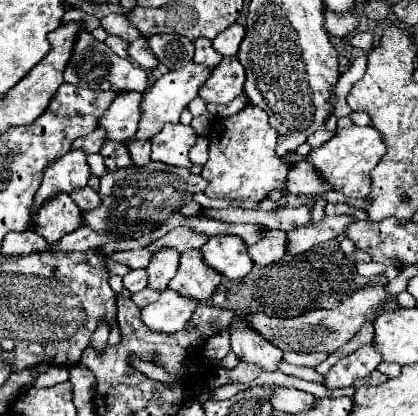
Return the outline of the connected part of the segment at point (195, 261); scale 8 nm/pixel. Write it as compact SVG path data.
M188 250L184 254L180 254L180 264L178 264L178 272L176 276L168 282L168 288L178 292L184 298L196 300L196 302L206 302L212 292L216 290L216 286L220 284L218 272L214 272L212 268L206 268L200 260L200 252L198 250Z

